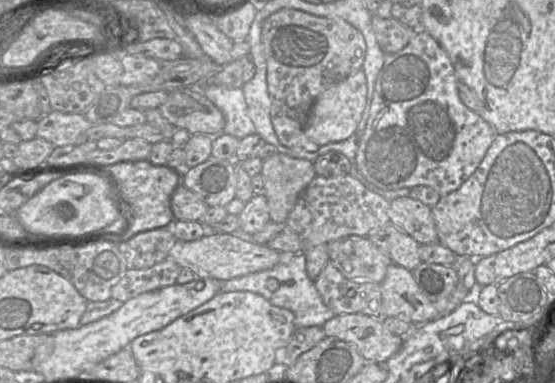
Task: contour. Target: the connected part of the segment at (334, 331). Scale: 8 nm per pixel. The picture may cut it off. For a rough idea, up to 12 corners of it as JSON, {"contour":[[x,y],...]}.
{"contour":[[335,315],[326,337],[353,344],[366,362],[384,364],[403,338],[382,318]]}

